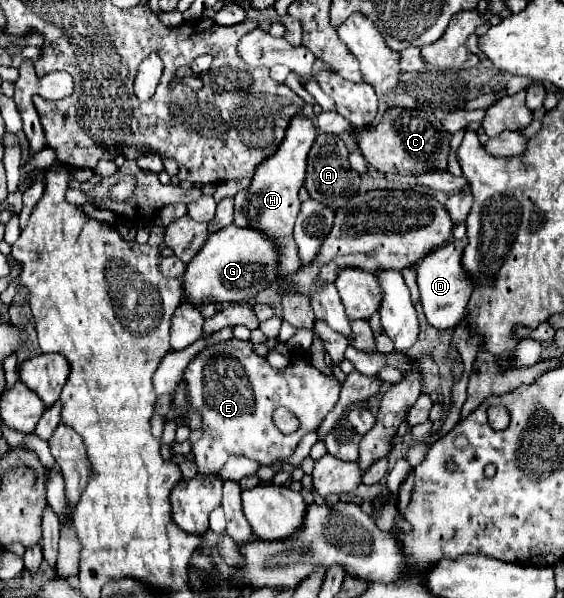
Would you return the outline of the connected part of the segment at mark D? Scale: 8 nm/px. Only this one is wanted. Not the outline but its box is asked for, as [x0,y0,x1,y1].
[414,237,470,329]

